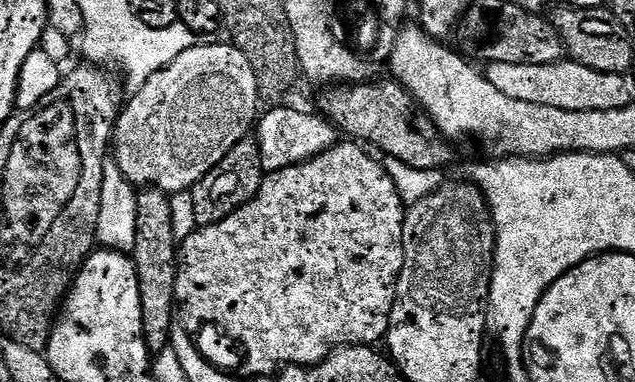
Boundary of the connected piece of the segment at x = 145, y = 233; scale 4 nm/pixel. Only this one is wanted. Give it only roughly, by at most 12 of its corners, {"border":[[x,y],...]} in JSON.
{"border":[[137,193],[133,250],[143,338],[168,344],[176,312],[171,197]]}

